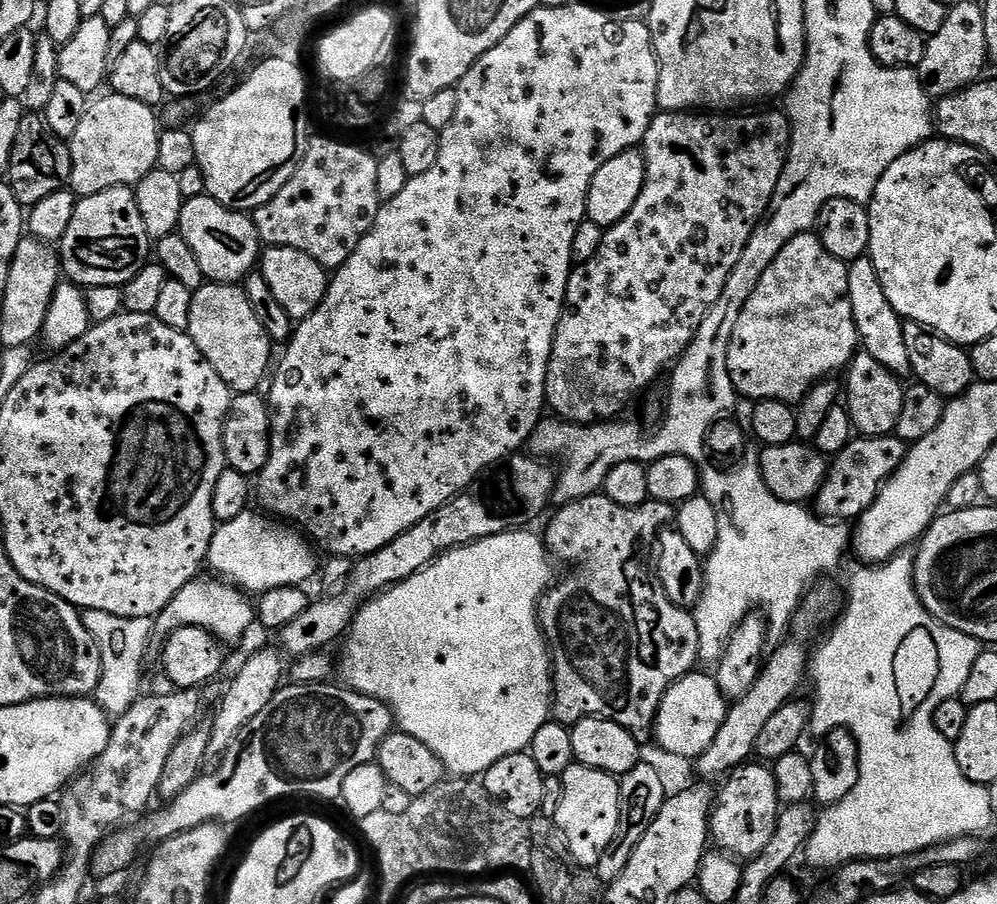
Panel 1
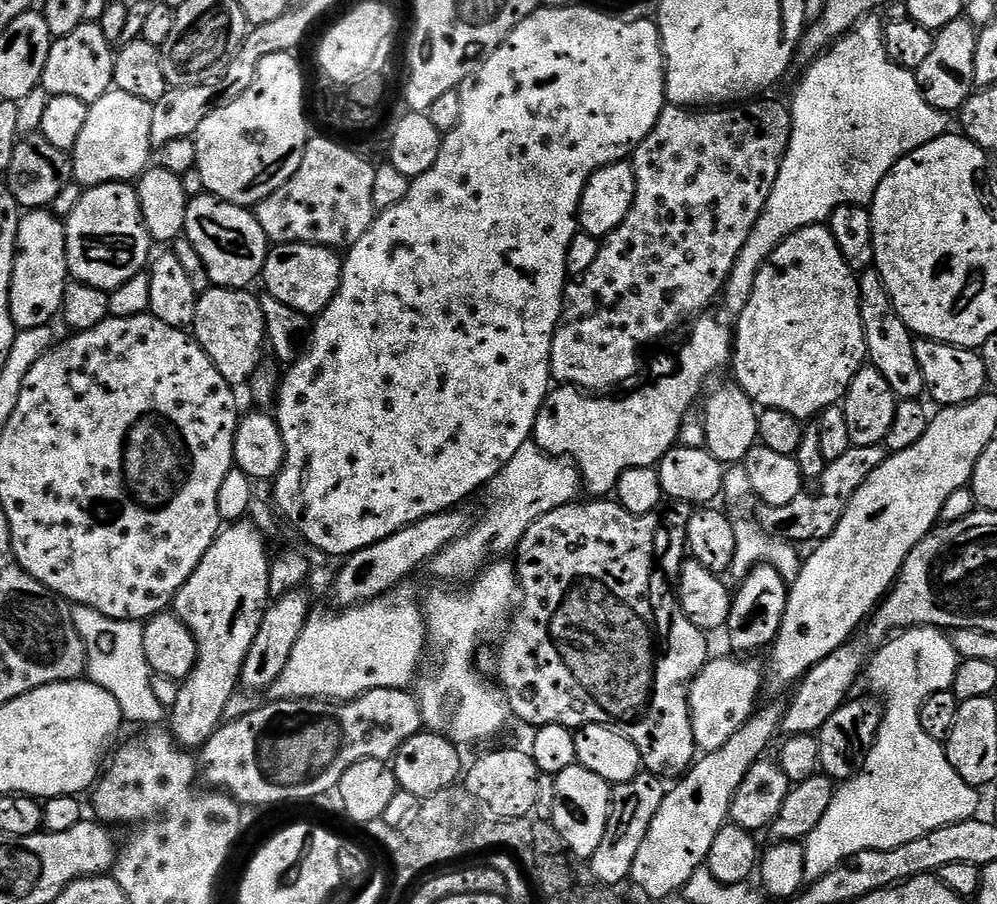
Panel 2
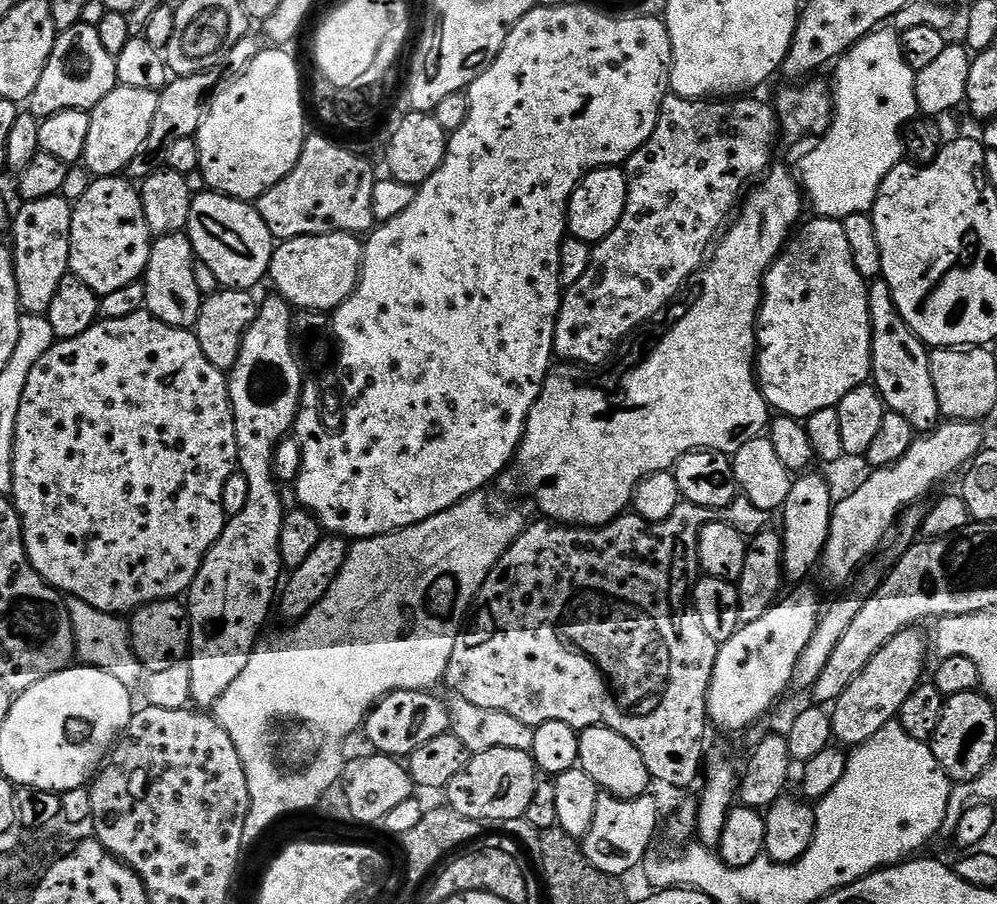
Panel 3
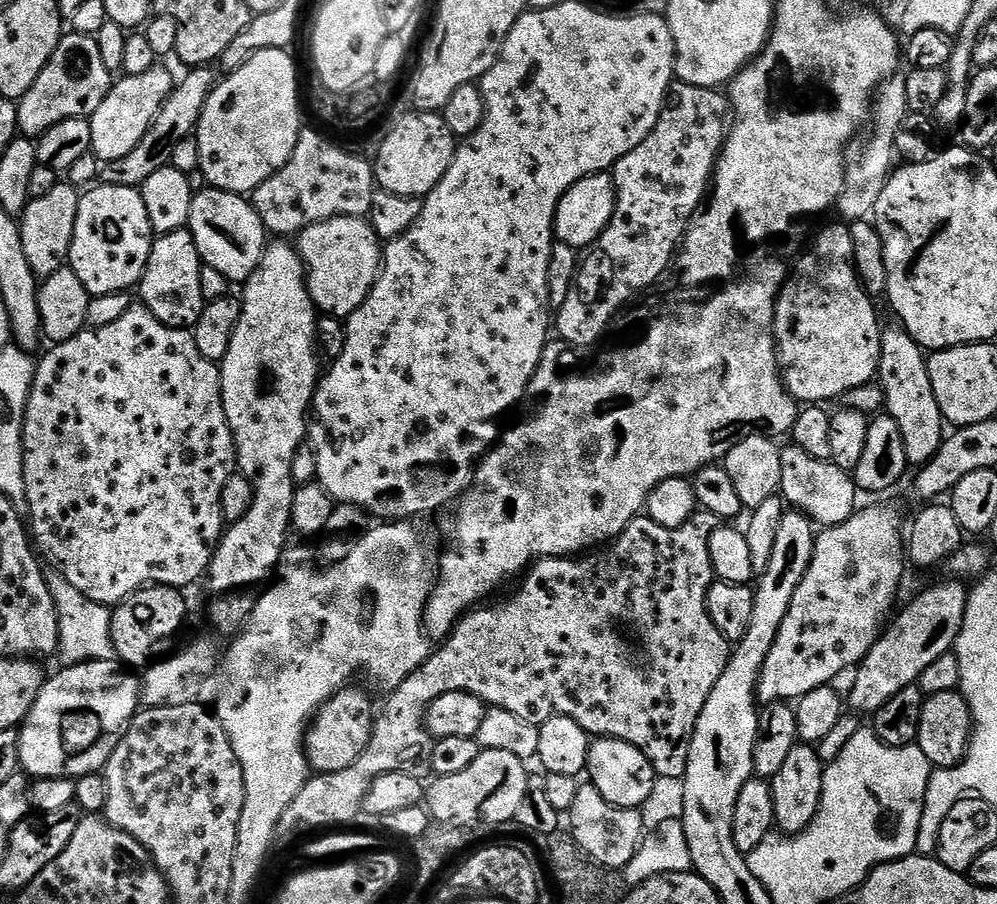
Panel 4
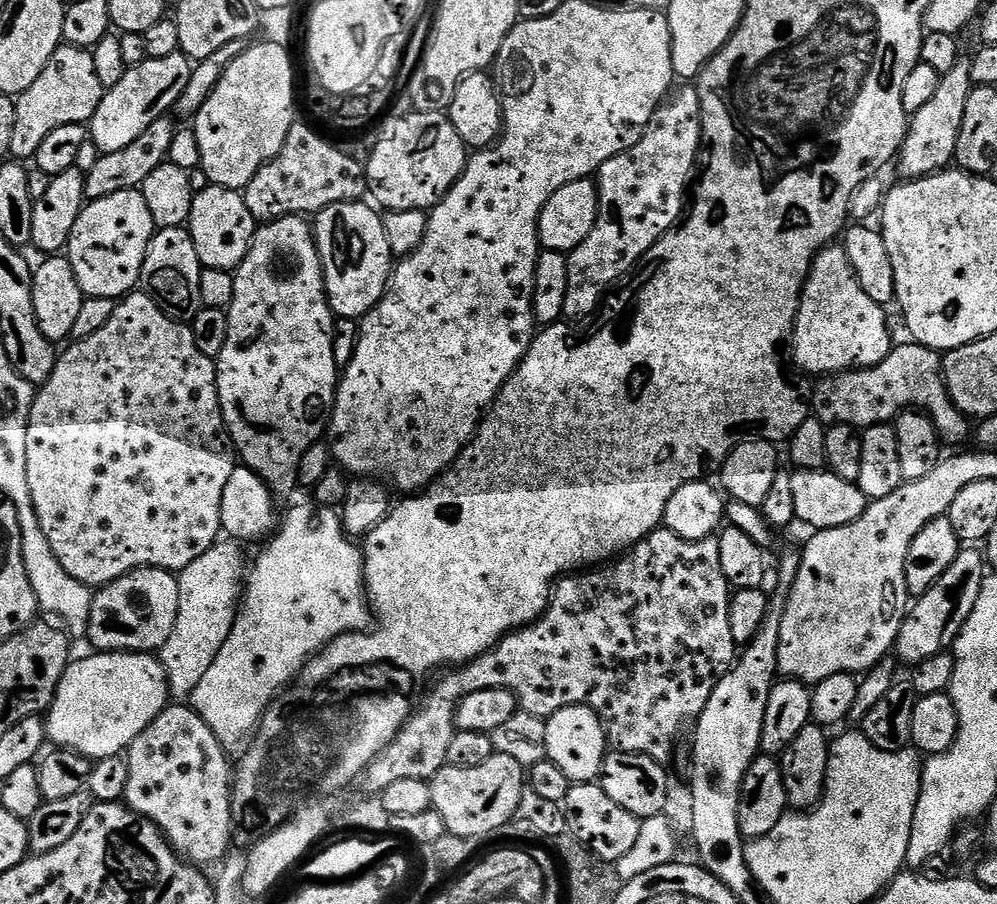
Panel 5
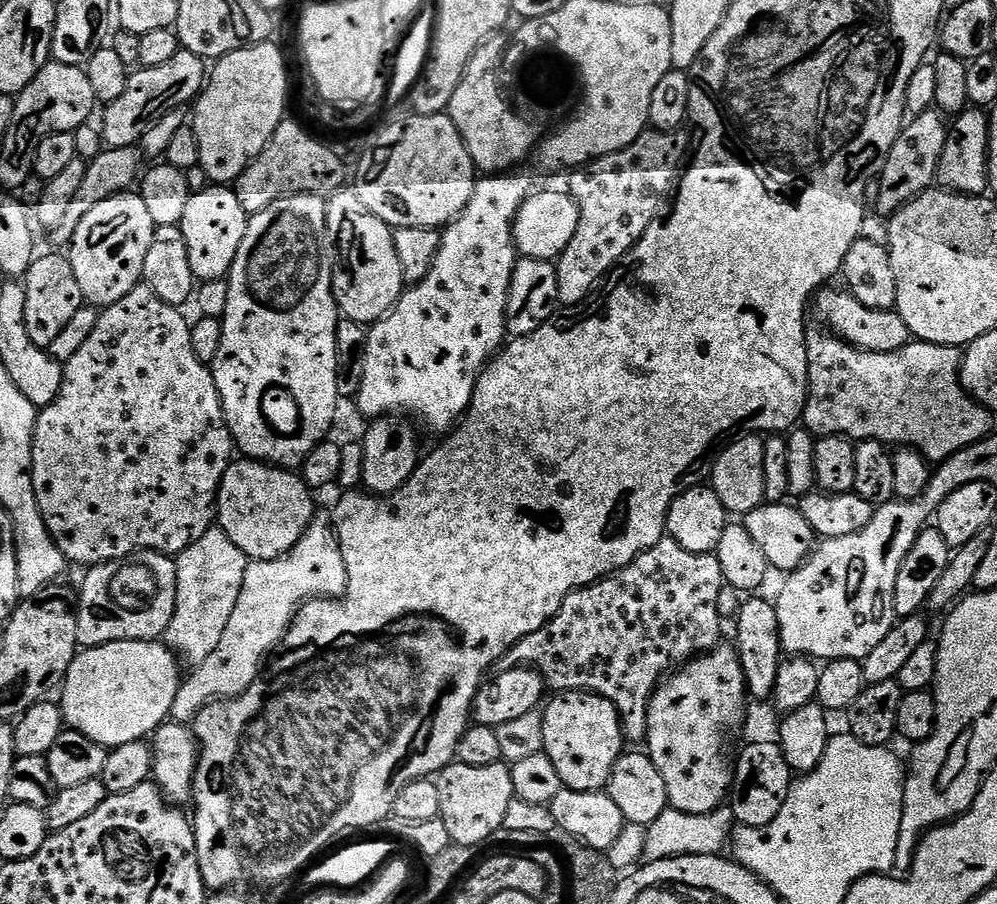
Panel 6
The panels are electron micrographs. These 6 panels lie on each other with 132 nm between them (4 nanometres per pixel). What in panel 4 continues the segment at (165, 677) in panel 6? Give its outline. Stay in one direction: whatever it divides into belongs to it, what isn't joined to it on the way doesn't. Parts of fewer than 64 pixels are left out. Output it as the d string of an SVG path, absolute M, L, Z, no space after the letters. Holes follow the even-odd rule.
M92 660L89 664L73 664L61 669L53 680L52 677L45 679L43 690L19 729L20 768L32 778L79 778L99 773L141 707L141 685L137 677L135 680L127 676L123 672L125 669L116 660Z

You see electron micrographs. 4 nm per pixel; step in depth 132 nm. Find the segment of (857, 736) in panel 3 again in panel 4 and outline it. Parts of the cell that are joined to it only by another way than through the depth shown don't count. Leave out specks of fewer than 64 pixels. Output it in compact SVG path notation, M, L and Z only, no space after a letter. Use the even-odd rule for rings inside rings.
M948 578L945 584L936 584L918 593L897 614L896 621L881 631L880 639L855 669L852 693L846 696L853 713L875 714L879 708L886 706L886 702L890 702L890 698L894 698L894 694L898 694L898 690L906 690L906 686L917 683L922 670L926 670L930 662L955 649L966 614L968 593L969 589L959 579Z

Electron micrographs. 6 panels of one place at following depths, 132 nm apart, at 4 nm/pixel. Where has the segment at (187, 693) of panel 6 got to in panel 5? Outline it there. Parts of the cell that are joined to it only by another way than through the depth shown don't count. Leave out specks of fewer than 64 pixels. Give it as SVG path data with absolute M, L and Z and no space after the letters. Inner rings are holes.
M315 502L307 503L294 505L285 516L283 513L282 523L275 529L271 539L263 545L263 547L265 546L264 553L257 558L256 565L253 568L251 565L250 571L247 573L246 587L242 592L242 599L236 613L236 621L230 630L230 638L226 638L226 642L222 642L222 650L218 650L218 658L214 658L213 664L210 665L210 670L206 670L206 675L202 678L202 682L198 682L198 686L194 686L190 697L190 707L204 719L206 726L210 726L210 730L214 730L218 742L228 750L233 750L232 748L236 747L236 749L239 749L255 733L265 709L295 681L300 671L303 670L304 665L320 649L326 647L332 640L343 638L348 632L362 632L369 627L370 609L364 590L364 565L362 563L361 549L357 545L356 548L352 545L355 543L346 535L344 526L340 523L337 509L323 508Z

